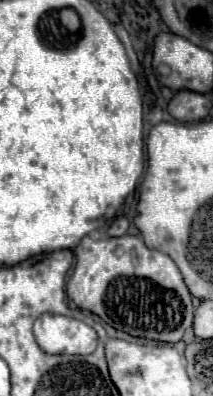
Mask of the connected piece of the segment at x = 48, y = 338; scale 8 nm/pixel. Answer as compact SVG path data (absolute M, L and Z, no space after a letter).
M59 314L39 316L33 332L49 354L91 354L97 346L97 332L91 326Z

